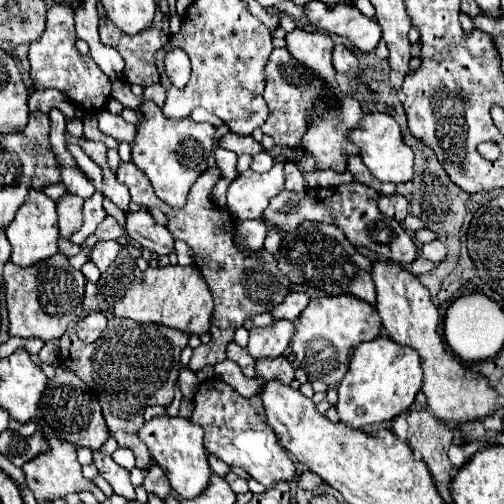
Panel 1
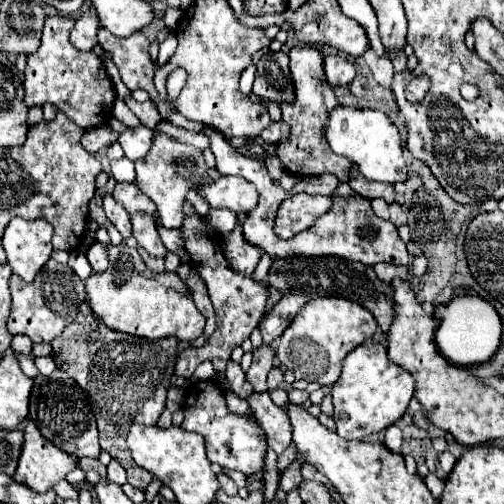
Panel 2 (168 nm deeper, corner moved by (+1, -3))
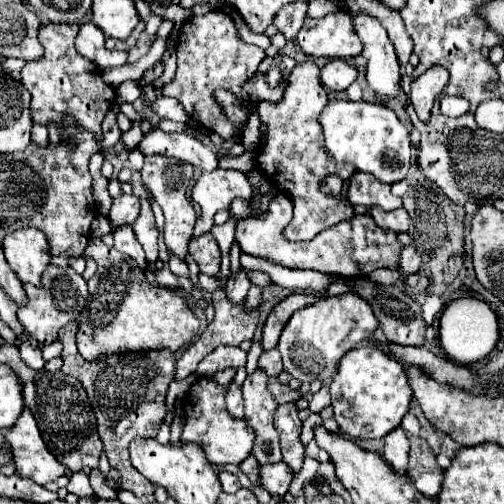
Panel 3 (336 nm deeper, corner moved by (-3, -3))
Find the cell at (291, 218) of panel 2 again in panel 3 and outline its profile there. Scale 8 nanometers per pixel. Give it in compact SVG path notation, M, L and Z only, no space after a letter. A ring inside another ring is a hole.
M304 61L294 67L284 91L284 99L278 103L256 101L244 105L242 99L222 89L214 91L214 101L222 107L222 111L226 111L226 117L232 123L238 123L238 127L244 127L252 113L258 113L262 125L266 125L266 135L258 143L254 161L258 165L256 169L266 177L266 181L278 191L286 193L294 203L294 219L284 229L286 239L308 241L316 237L322 229L354 217L354 207L348 203L348 199L338 199L320 191L320 183L328 175L338 175L340 179L348 181L356 169L350 163L336 163L334 159L330 159L330 153L324 147L318 117L320 111L326 107L328 97L320 83L320 69L316 67L316 63Z

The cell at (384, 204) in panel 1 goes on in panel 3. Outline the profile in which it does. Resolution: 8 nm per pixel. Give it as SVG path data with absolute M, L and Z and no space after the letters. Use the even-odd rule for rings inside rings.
M372 207L370 217L374 219L374 223L378 223L378 227L394 233L406 233L410 225L408 213L402 207L394 211L382 211L382 207Z

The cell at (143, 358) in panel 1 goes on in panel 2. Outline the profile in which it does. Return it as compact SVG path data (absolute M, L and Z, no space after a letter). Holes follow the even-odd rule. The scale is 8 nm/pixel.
M76 317L76 321L70 323L62 335L52 341L52 357L56 365L86 391L98 423L100 447L126 467L128 483L144 491L152 481L152 475L142 471L142 467L130 459L126 431L130 423L138 421L144 425L156 425L160 413L166 409L166 391L174 375L178 339L138 339L136 335L110 331L104 323L98 323L98 329L98 341L88 343L86 331L90 331L90 323L86 323L82 317Z

